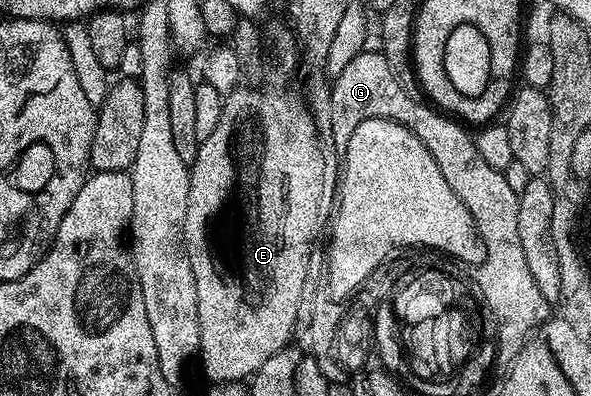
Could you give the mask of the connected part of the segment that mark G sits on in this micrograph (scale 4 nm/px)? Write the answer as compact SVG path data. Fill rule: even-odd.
M361 51L346 66L344 73L333 76L332 83L334 88L328 101L333 105L332 141L338 148L345 148L356 125L369 119L390 119L404 125L421 141L424 149L432 153L432 161L440 165L444 181L448 181L452 193L456 193L456 197L464 201L468 213L472 213L486 250L486 260L478 264L482 268L482 287L478 291L486 291L486 299L490 299L491 307L499 315L492 323L497 354L507 355L507 360L512 361L525 345L528 335L537 331L552 315L552 307L546 303L544 293L540 293L536 281L532 281L524 248L520 245L520 224L516 221L518 192L509 187L503 172L492 169L492 165L487 165L484 157L480 157L474 135L466 132L469 130L457 118L435 109L421 98L404 93L404 85L396 81L381 52Z

